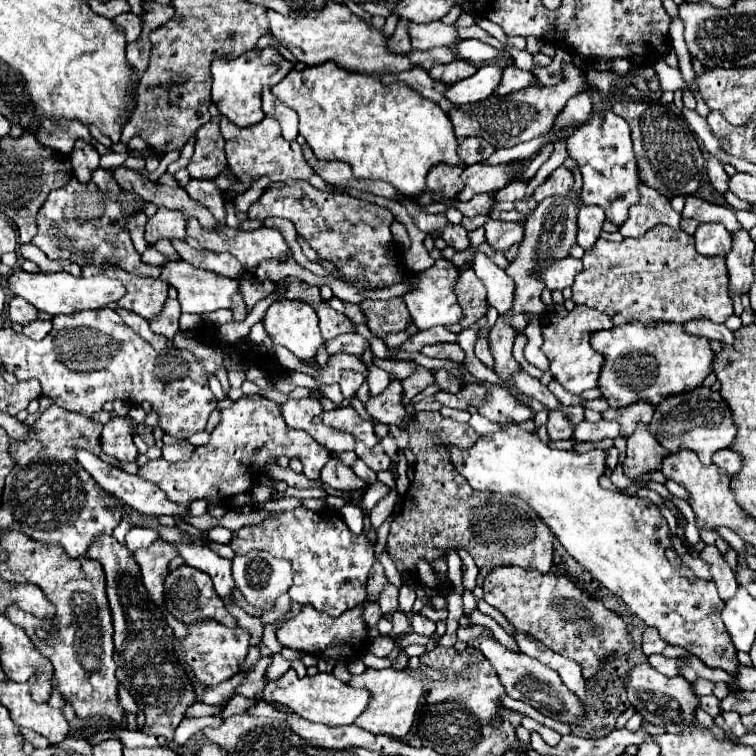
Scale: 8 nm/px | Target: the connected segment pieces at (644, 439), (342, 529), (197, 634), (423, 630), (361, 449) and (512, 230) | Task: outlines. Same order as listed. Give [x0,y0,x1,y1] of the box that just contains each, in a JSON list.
[[623,422,669,480],[229,508,375,618],[181,618,251,688],[411,614,435,636],[355,442,391,472],[485,220,523,252]]

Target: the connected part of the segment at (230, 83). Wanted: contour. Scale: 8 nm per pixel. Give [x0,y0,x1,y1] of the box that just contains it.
[211,48,293,128]

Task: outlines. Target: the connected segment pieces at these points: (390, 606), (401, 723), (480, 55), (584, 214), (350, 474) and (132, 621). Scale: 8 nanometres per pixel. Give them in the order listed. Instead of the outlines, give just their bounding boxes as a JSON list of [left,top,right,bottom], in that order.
[[377,584,399,616],[351,668,425,738],[458,38,513,64],[577,204,605,250],[321,456,367,490],[87,534,195,754]]

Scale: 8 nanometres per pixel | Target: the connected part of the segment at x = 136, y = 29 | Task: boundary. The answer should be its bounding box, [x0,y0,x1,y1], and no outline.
[115,12,143,42]

